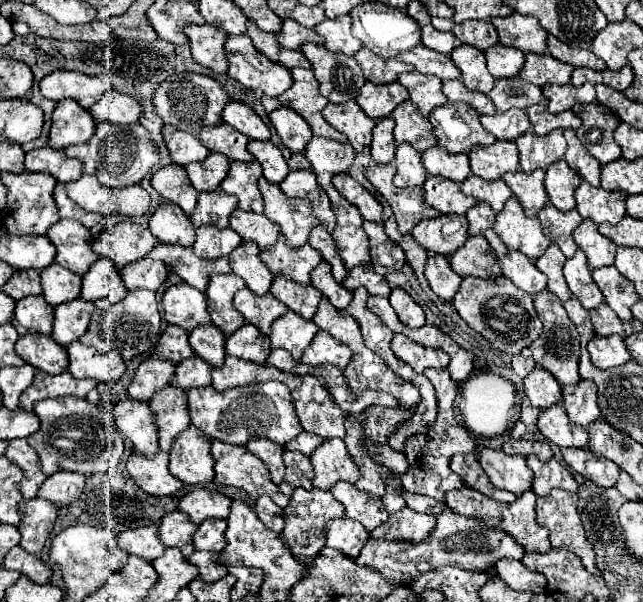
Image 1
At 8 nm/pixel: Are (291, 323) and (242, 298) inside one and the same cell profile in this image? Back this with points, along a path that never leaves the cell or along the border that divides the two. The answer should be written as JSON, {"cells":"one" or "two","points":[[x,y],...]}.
{"cells":"two","points":[[269,336],[269,334],[271,333],[272,323],[276,319],[283,317],[289,310]]}

